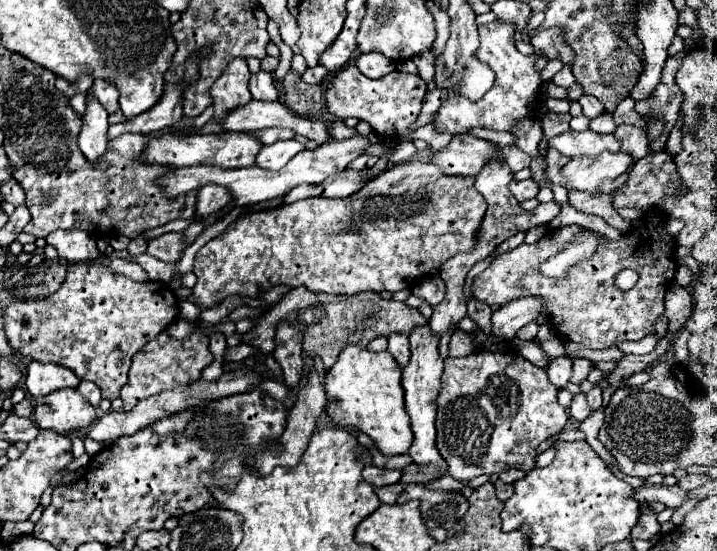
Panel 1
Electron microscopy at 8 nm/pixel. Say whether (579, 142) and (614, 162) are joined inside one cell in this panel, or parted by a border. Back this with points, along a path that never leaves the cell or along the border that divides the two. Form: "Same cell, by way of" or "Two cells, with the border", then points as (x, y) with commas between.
Two cells, with the border (570, 158), (580, 156), (596, 157), (604, 152), (604, 150), (613, 153), (618, 153), (620, 150)

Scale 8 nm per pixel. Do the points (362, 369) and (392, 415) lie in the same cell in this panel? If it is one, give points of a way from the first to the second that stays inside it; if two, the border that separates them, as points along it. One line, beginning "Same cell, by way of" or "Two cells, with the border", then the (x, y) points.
Same cell, by way of (368, 387), (383, 410), (386, 421)

